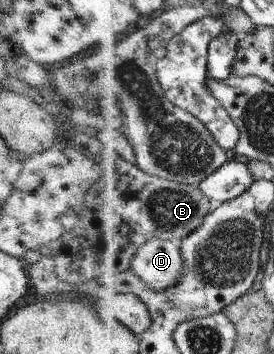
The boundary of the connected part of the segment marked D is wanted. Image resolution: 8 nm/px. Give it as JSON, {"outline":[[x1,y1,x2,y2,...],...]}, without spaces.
{"outline":[[153,239,144,245,132,262,132,269,151,290,167,290,179,286,186,273,181,245,167,239]]}

